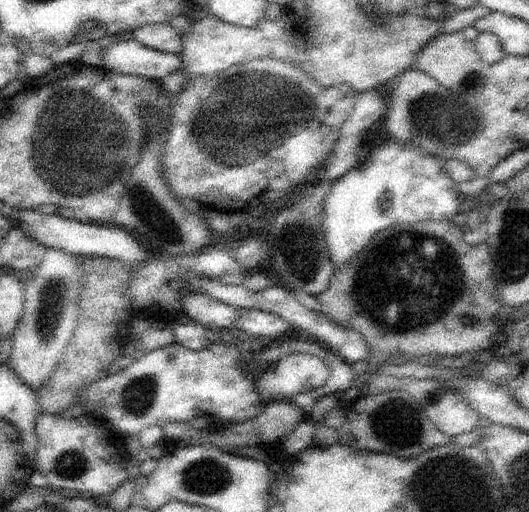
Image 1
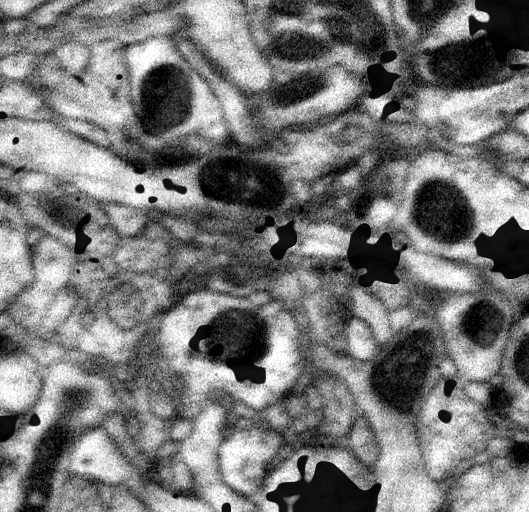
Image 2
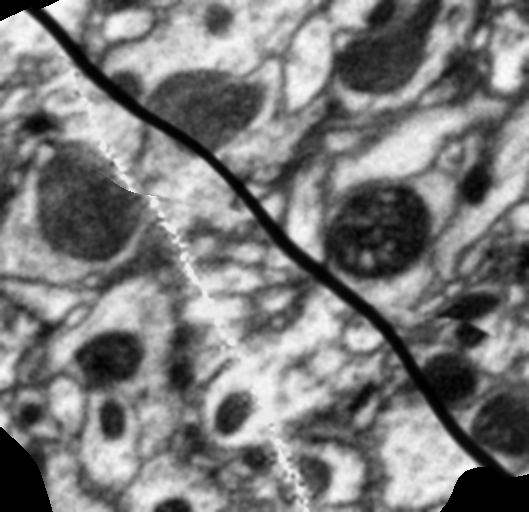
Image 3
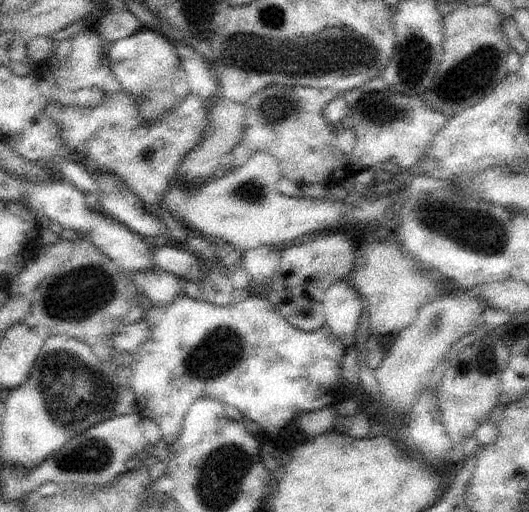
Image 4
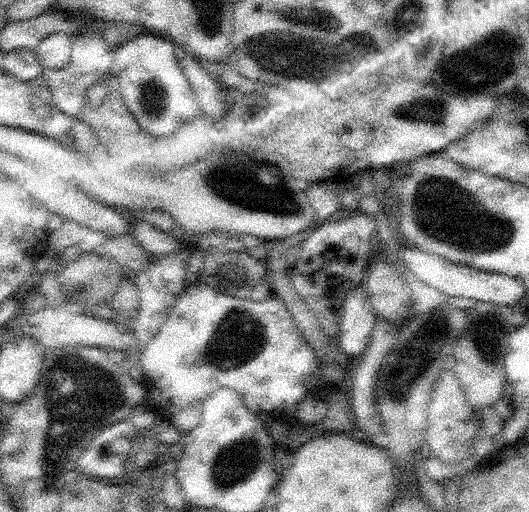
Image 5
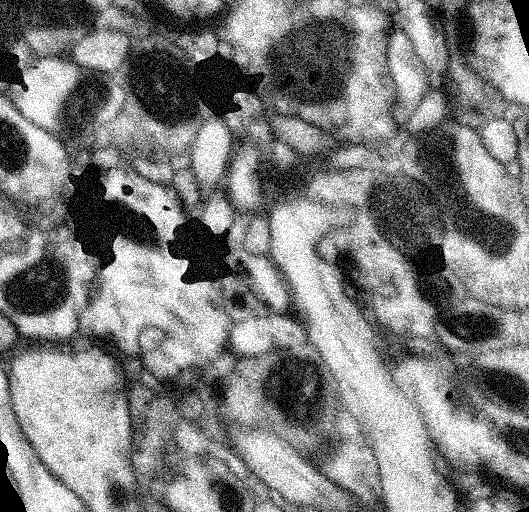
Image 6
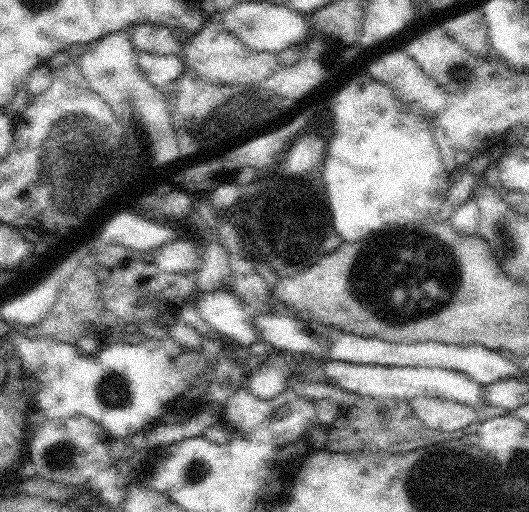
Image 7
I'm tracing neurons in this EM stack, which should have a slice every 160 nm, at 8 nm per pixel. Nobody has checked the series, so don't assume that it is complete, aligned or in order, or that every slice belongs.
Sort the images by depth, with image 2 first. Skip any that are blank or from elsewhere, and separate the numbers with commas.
2, 5, 4, 6, 3, 1, 7

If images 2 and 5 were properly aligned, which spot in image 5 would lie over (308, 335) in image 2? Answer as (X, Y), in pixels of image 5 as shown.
(314, 333)

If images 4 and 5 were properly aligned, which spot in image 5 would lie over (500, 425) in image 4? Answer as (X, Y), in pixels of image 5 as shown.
(506, 423)

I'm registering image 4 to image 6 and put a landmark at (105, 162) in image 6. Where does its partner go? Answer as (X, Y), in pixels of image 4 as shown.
(122, 374)

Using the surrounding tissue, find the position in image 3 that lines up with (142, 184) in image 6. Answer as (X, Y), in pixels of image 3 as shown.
(216, 377)

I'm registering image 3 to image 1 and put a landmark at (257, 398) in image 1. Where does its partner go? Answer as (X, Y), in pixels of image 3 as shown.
(322, 384)

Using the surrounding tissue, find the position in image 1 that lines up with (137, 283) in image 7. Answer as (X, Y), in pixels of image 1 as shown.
(151, 303)

